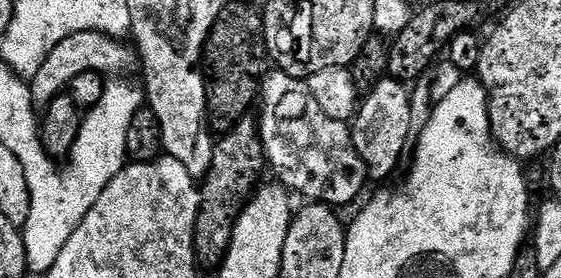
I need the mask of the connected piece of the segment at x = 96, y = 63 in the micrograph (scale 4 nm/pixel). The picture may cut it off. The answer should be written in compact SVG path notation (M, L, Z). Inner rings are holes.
M100 32L73 33L64 41L59 41L49 55L42 61L35 76L30 79L33 101L36 105L47 105L54 96L61 94L69 83L78 77L78 73L99 71L101 75L110 77L119 67L136 67L138 55L131 46L128 47L119 38L103 35Z

